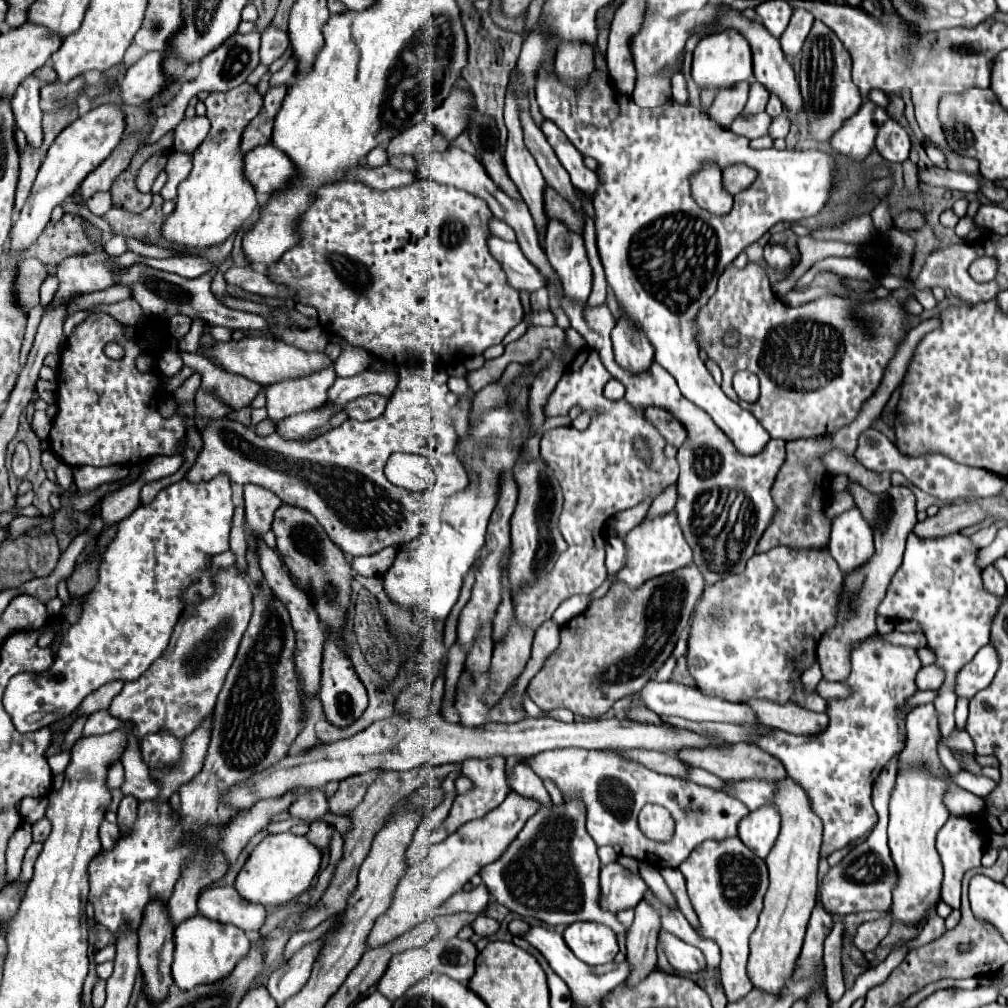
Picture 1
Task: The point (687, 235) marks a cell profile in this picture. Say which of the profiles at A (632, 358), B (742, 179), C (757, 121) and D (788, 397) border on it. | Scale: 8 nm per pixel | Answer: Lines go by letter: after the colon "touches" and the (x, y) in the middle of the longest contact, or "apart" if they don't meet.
A: touches (642, 333)
B: touches (746, 165)
C: touches (739, 134)
D: touches (746, 409)

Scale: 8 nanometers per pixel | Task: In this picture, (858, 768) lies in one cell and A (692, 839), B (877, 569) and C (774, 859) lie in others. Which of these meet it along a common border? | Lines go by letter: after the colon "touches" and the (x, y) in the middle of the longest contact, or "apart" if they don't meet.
A: apart
B: touches (850, 655)
C: touches (811, 810)

